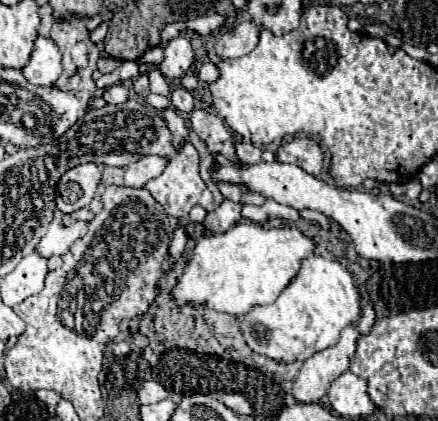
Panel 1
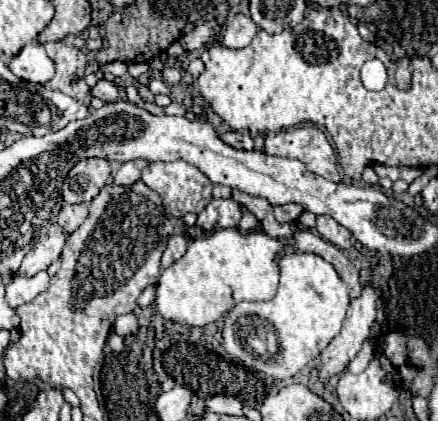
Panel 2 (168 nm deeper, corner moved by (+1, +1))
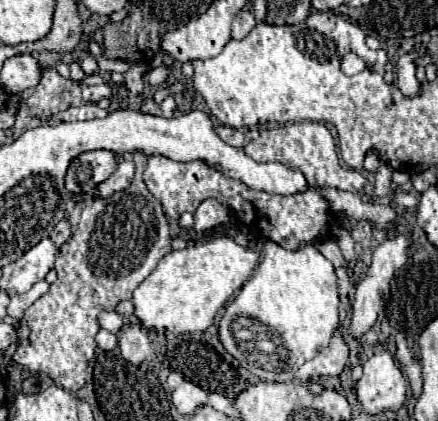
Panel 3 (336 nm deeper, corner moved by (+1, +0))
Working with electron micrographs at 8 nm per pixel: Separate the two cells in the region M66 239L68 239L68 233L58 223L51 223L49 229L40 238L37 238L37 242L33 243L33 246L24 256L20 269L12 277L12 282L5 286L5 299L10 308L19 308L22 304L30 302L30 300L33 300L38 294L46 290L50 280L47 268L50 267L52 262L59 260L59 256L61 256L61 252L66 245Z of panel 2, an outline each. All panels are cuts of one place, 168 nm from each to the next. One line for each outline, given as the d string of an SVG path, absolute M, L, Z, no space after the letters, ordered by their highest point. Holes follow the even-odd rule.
M51 223L49 229L37 238L37 242L33 243L24 256L17 274L29 277L47 270L52 262L59 260L66 245L66 239L68 239L68 233L64 228L58 223Z
M42 270L29 277L16 273L11 280L5 286L5 299L10 308L16 309L44 292L49 286L50 277L47 270Z

